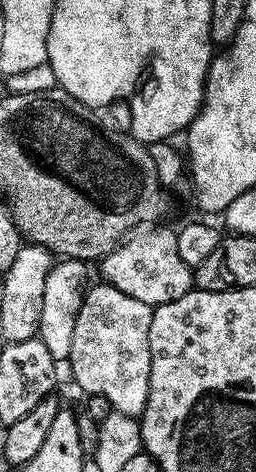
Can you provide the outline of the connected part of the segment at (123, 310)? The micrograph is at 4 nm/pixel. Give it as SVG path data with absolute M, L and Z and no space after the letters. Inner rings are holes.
M98 283L86 289L77 313L69 359L71 376L83 394L109 398L114 411L139 418L149 398L149 322L153 308L129 298L129 294L121 294L111 284Z

